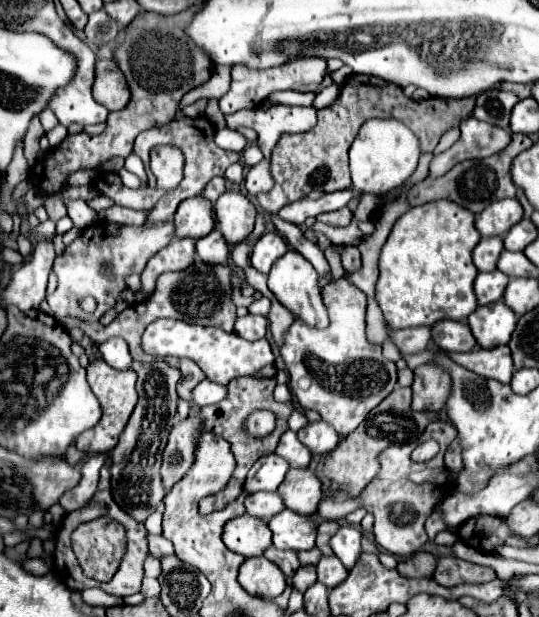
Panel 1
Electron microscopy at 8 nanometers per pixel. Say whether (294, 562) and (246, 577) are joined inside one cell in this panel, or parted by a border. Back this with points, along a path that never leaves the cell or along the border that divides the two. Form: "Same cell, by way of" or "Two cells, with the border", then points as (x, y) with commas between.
Two cells, with the border (264, 554), (264, 557), (267, 557), (270, 561), (272, 561), (272, 563), (278, 565), (278, 567), (284, 572), (284, 575), (286, 576)

